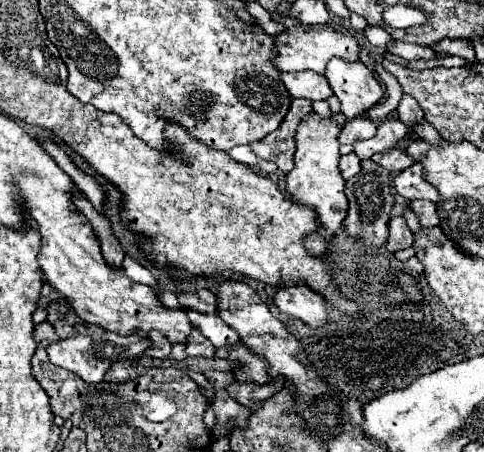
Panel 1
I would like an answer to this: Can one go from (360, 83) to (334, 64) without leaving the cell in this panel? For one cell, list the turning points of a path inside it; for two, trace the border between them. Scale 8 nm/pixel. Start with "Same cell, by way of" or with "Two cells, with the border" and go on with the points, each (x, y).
Same cell, by way of (347, 74)

